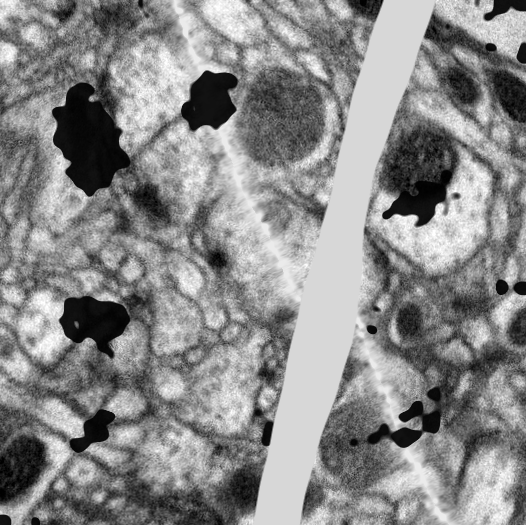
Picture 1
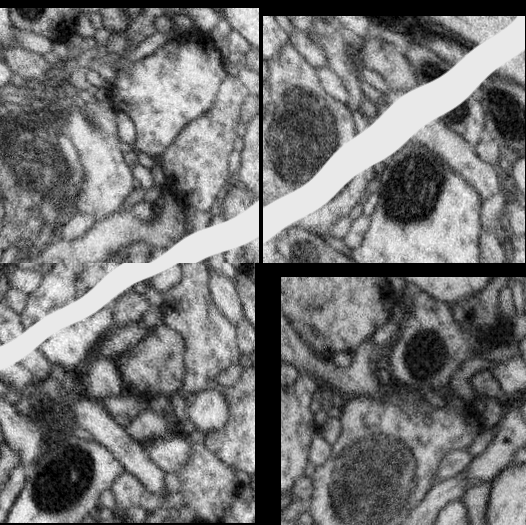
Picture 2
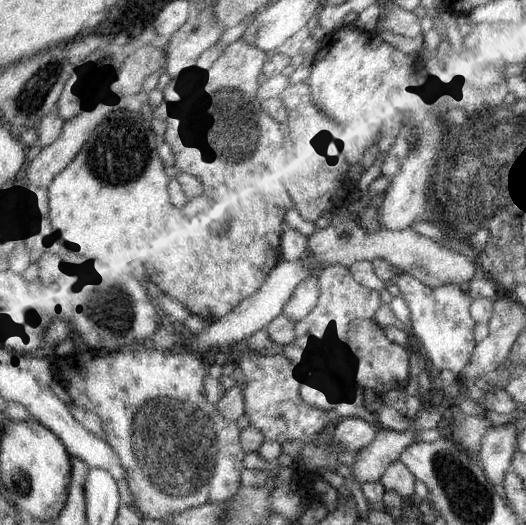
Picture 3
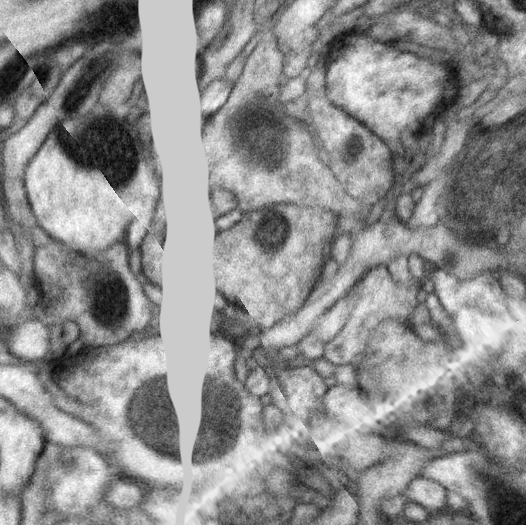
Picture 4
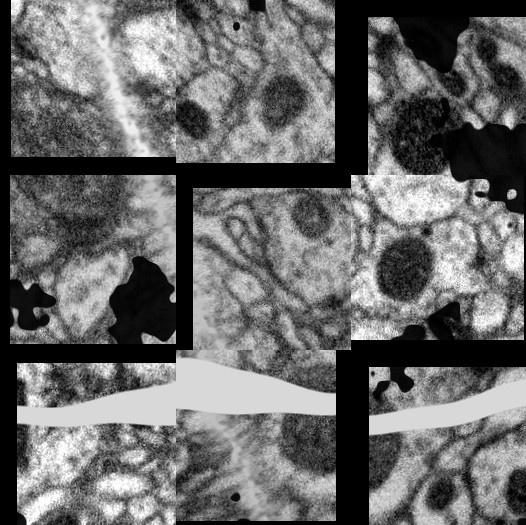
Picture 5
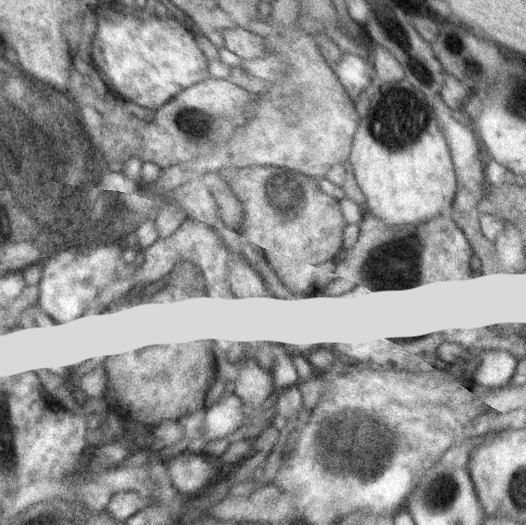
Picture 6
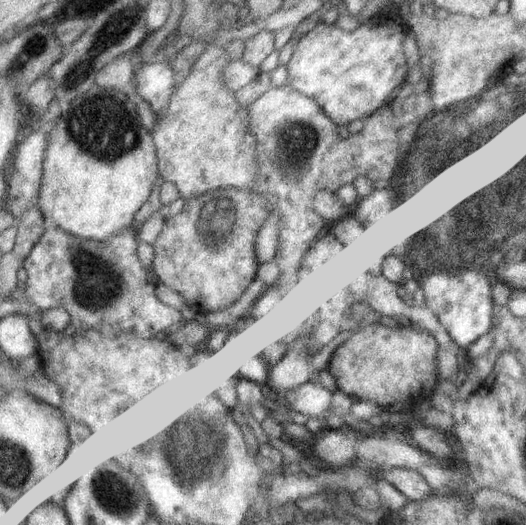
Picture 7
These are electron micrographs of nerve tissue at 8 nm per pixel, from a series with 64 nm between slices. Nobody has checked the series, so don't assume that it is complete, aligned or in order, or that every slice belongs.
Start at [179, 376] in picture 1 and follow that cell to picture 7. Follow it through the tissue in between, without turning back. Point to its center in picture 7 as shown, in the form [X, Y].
[311, 398]

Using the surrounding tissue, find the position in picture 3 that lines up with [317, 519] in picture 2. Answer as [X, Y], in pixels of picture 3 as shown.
[230, 478]

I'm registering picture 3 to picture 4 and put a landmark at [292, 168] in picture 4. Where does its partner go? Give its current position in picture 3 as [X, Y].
[255, 163]

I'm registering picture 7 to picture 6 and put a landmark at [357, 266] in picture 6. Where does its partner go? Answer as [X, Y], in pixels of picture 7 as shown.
[132, 286]

